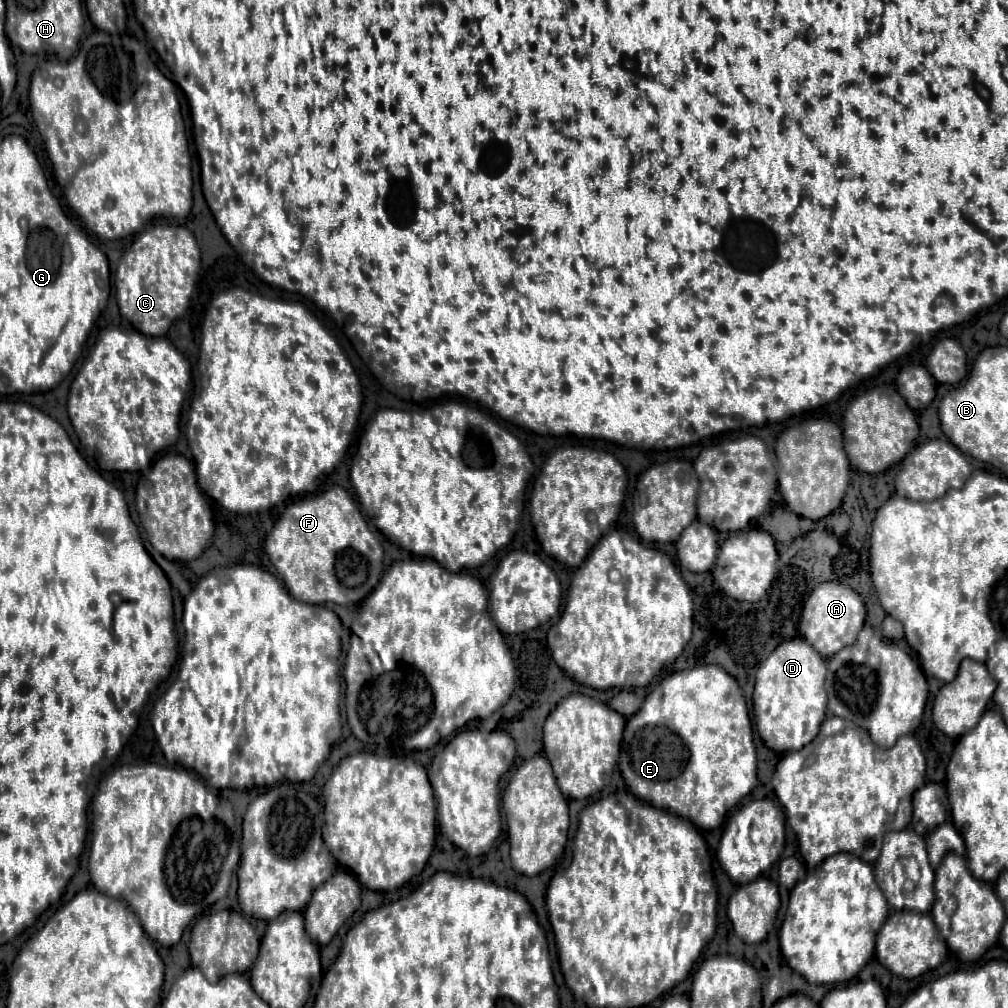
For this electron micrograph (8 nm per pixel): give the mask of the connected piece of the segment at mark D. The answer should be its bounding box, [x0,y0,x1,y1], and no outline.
[753,637,827,753]

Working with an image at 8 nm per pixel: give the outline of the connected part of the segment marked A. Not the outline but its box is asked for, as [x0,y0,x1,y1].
[799,581,865,657]

